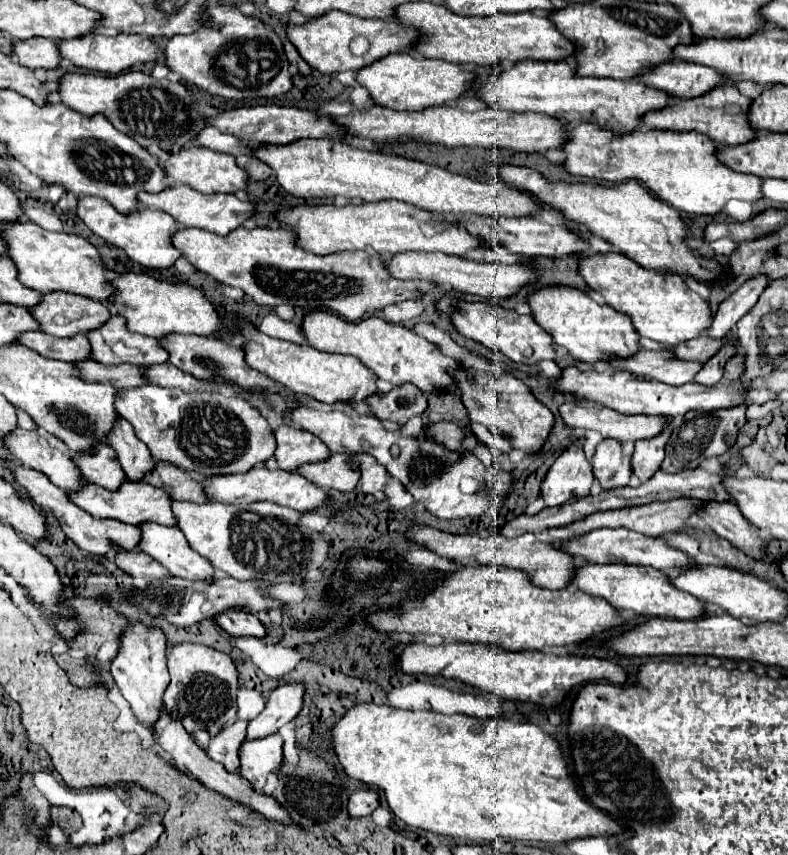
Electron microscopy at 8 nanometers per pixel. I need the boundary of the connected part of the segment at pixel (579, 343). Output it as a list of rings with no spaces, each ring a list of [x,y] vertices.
[[[546,286],[528,294],[528,304],[532,308],[532,318],[552,334],[554,342],[568,348],[576,360],[584,362],[608,362],[610,356],[632,356],[638,352],[638,334],[630,318],[616,312],[608,304],[598,304],[588,292],[572,286]]]

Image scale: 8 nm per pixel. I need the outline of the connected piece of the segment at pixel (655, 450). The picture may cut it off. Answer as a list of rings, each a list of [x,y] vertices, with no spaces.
[[[668,418],[668,430],[664,430],[664,434],[636,442],[632,454],[632,470],[640,478],[640,482],[650,480],[656,474],[656,470],[660,470],[660,464],[664,460],[664,446],[670,438],[670,428],[672,418]]]

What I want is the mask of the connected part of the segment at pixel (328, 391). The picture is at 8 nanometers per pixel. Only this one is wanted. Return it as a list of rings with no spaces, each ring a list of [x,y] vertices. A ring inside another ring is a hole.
[[[234,314],[236,318],[236,330],[234,334],[242,336],[246,340],[244,344],[244,358],[246,364],[262,374],[266,374],[268,378],[272,378],[274,382],[280,382],[282,386],[286,386],[292,394],[304,394],[304,396],[312,396],[320,402],[356,402],[362,398],[368,398],[370,394],[374,394],[378,388],[374,384],[374,374],[354,356],[344,356],[344,354],[328,354],[328,352],[320,352],[312,346],[306,344],[294,344],[294,342],[286,342],[286,340],[278,340],[272,336],[262,334],[254,324],[250,324],[250,320]]]

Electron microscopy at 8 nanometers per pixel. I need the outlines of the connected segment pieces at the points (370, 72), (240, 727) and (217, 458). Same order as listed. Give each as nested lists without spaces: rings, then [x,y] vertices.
[[[406,52],[388,54],[380,62],[372,62],[372,66],[364,66],[364,70],[356,72],[356,82],[370,92],[372,100],[394,110],[424,110],[428,106],[450,104],[468,90],[472,78],[470,72],[460,70],[460,66],[452,62],[416,58]]]
[[[238,720],[232,726],[224,726],[218,736],[210,740],[208,756],[220,762],[228,772],[238,772],[240,764],[240,742],[246,738],[246,720]]]
[[[152,384],[140,386],[140,390],[120,390],[116,394],[120,394],[120,398],[116,398],[116,412],[134,426],[136,436],[150,448],[152,458],[176,464],[184,470],[194,470],[202,476],[248,472],[254,464],[264,462],[276,450],[276,440],[266,418],[242,398],[232,398],[216,392],[186,394],[178,388],[170,390]]]

